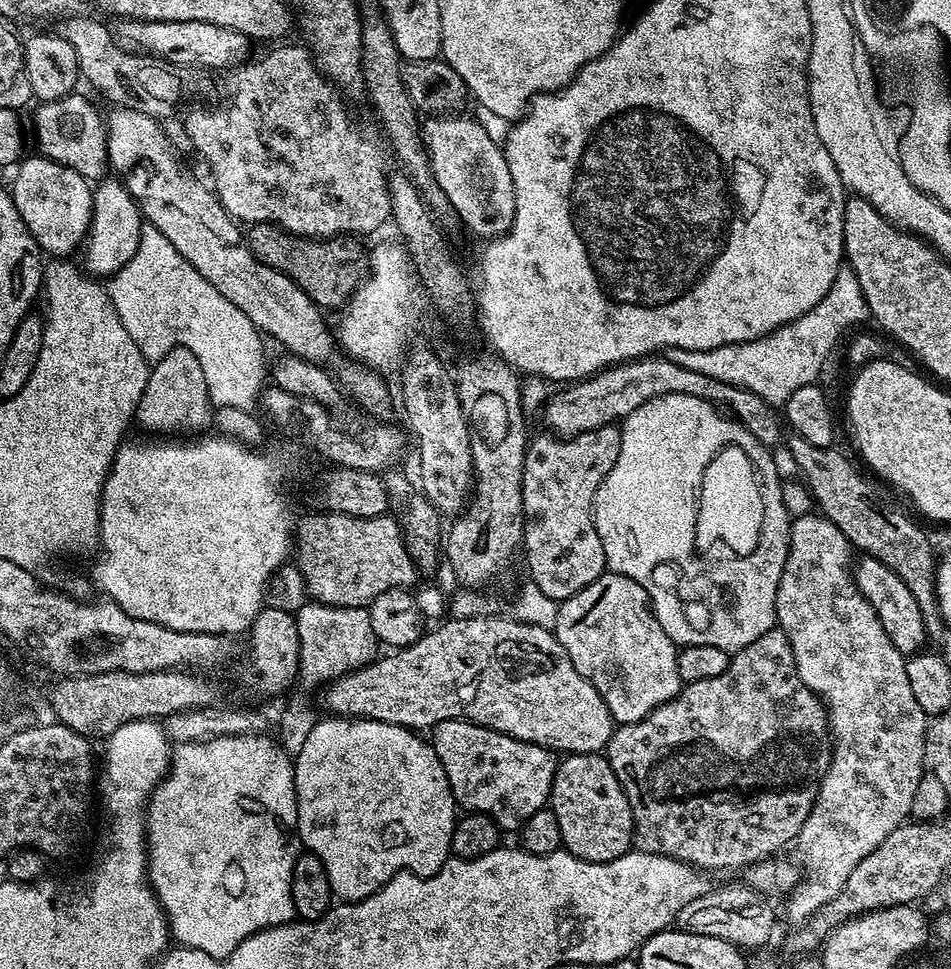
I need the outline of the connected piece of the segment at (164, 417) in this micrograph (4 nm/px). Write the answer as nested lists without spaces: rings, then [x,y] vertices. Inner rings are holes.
[[[174,348],[161,360],[151,365],[146,390],[138,402],[134,420],[137,425],[140,423],[148,434],[168,434],[164,432],[200,434],[207,429],[204,427],[211,422],[212,413],[214,407],[201,363],[190,350]]]

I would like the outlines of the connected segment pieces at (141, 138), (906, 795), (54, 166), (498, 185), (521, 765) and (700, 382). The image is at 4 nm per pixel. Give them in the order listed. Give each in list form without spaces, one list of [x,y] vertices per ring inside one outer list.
[[[113,107],[111,111],[112,113],[106,116],[108,163],[111,171],[128,189],[129,195],[135,198],[137,206],[140,207],[141,217],[151,227],[164,234],[181,258],[208,279],[218,293],[238,306],[238,309],[250,318],[254,328],[259,329],[265,337],[273,336],[278,343],[286,347],[283,349],[293,356],[301,356],[311,364],[327,365],[327,360],[338,352],[338,340],[333,329],[331,332],[324,321],[325,313],[316,307],[315,302],[289,276],[266,266],[251,252],[242,235],[241,225],[223,208],[215,191],[205,181],[204,185],[202,181],[195,180],[176,161],[176,156],[168,145],[168,136],[160,129],[161,121],[157,117],[147,116],[130,108]]]
[[[815,515],[800,516],[792,524],[792,533],[788,536],[788,548],[786,547],[786,566],[782,570],[782,578],[780,579],[778,594],[776,595],[778,627],[781,632],[786,634],[790,646],[794,650],[796,669],[802,678],[802,682],[816,696],[820,697],[824,707],[828,709],[830,736],[834,741],[832,744],[832,761],[828,767],[828,772],[824,775],[824,781],[820,783],[820,792],[816,795],[816,804],[806,818],[806,822],[802,826],[798,837],[800,860],[804,863],[804,868],[809,872],[809,876],[805,880],[803,877],[789,891],[793,892],[788,896],[788,916],[790,919],[796,920],[795,922],[808,920],[822,906],[826,906],[826,902],[830,902],[835,898],[842,890],[846,878],[850,878],[850,870],[854,870],[854,866],[858,866],[858,862],[862,862],[862,858],[866,858],[866,854],[870,854],[875,848],[882,846],[882,842],[886,842],[886,838],[890,833],[895,828],[899,828],[901,824],[905,823],[912,816],[914,790],[918,790],[918,782],[926,771],[923,746],[924,732],[927,730],[929,722],[929,717],[924,715],[922,706],[918,706],[917,700],[914,699],[914,693],[910,690],[910,678],[906,678],[906,666],[904,665],[905,653],[899,652],[894,646],[894,642],[890,642],[890,638],[886,634],[886,630],[882,626],[874,606],[870,606],[868,599],[858,590],[852,569],[854,549],[848,543],[846,534],[842,530],[838,530],[838,526],[834,526],[834,522],[824,519],[823,515]]]
[[[43,154],[35,155],[15,165],[16,177],[10,187],[12,201],[41,253],[52,258],[71,257],[71,252],[83,245],[92,225],[93,185],[72,168],[49,160]]]
[[[448,114],[443,118],[428,118],[422,124],[422,139],[424,142],[424,151],[428,154],[428,165],[432,167],[432,173],[434,178],[438,182],[438,186],[442,186],[442,192],[446,194],[446,198],[452,206],[452,211],[458,217],[460,215],[460,220],[473,232],[476,236],[484,236],[483,238],[495,238],[498,236],[503,236],[505,232],[510,232],[512,230],[512,223],[514,222],[514,182],[510,178],[510,166],[506,162],[504,157],[504,149],[501,145],[495,144],[489,135],[486,134],[485,130],[482,130],[482,126],[479,124],[476,118],[470,118],[467,120],[466,117],[460,116],[464,114]]]
[[[443,720],[430,732],[430,743],[436,751],[436,759],[442,762],[446,778],[452,787],[452,797],[461,809],[486,814],[502,830],[519,830],[532,815],[549,803],[552,783],[556,777],[557,757],[553,749],[530,742],[522,742],[513,736],[471,724],[469,720]]]
[[[656,354],[611,365],[561,388],[564,388],[561,392],[553,391],[549,395],[542,408],[542,417],[553,428],[549,429],[560,438],[592,432],[606,424],[623,421],[624,417],[638,410],[638,406],[650,402],[650,398],[665,394],[690,394],[707,400],[717,409],[727,410],[734,417],[735,423],[743,424],[751,432],[756,443],[772,446],[780,440],[781,413],[773,405],[758,398],[758,394],[745,388],[735,388],[726,382],[718,382],[714,378],[706,378],[706,374],[694,374],[694,370],[686,370],[686,366],[678,366],[678,362],[670,362],[667,357]]]

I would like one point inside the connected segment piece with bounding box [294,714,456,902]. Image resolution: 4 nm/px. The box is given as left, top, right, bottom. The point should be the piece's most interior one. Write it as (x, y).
(358, 863)

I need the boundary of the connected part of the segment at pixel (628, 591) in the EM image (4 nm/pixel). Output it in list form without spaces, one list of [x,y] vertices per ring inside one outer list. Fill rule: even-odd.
[[[605,571],[604,575],[599,576],[594,582],[590,582],[590,586],[578,590],[578,594],[574,594],[560,604],[560,613],[558,614],[558,622],[554,631],[558,642],[566,650],[566,654],[570,654],[570,662],[574,662],[574,670],[578,670],[578,674],[582,674],[582,678],[589,680],[594,686],[594,690],[598,690],[598,694],[602,694],[602,702],[606,702],[613,721],[617,725],[633,724],[642,718],[646,718],[655,708],[662,706],[666,702],[670,702],[680,693],[682,681],[678,674],[678,662],[676,661],[678,645],[670,639],[666,634],[666,630],[662,630],[662,626],[658,622],[656,613],[652,610],[652,605],[644,587],[638,582],[631,580],[629,576],[623,576],[617,572]]]

